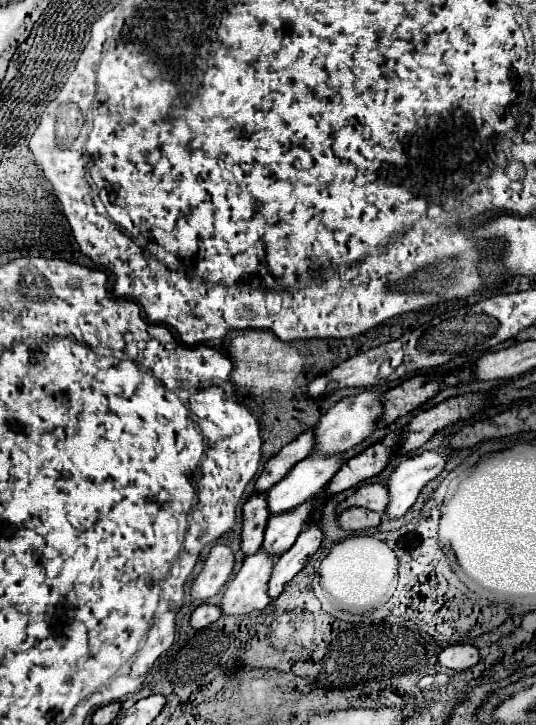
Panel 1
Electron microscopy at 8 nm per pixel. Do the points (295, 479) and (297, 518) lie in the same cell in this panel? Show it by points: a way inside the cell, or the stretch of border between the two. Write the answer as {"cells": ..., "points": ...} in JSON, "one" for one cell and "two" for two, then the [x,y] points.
{"cells":"two","points":[[270,516],[288,513],[290,510],[296,509],[296,506],[310,501],[316,494],[323,493]]}

